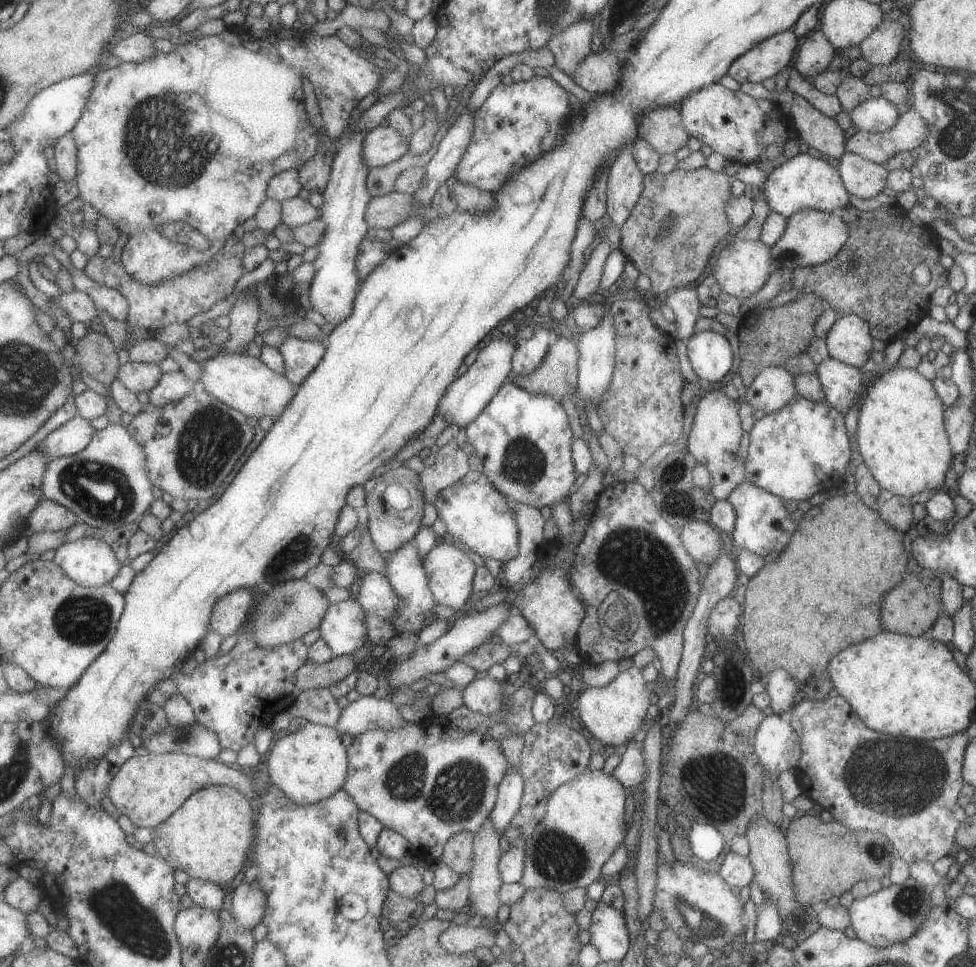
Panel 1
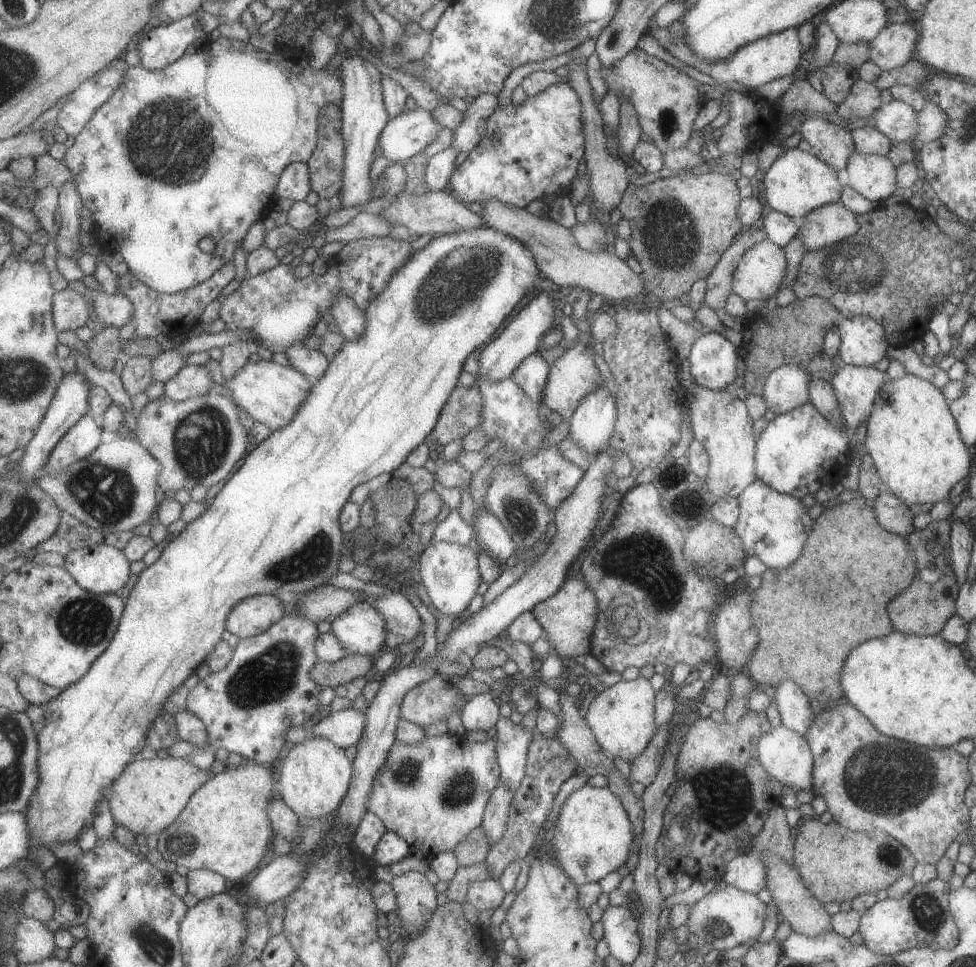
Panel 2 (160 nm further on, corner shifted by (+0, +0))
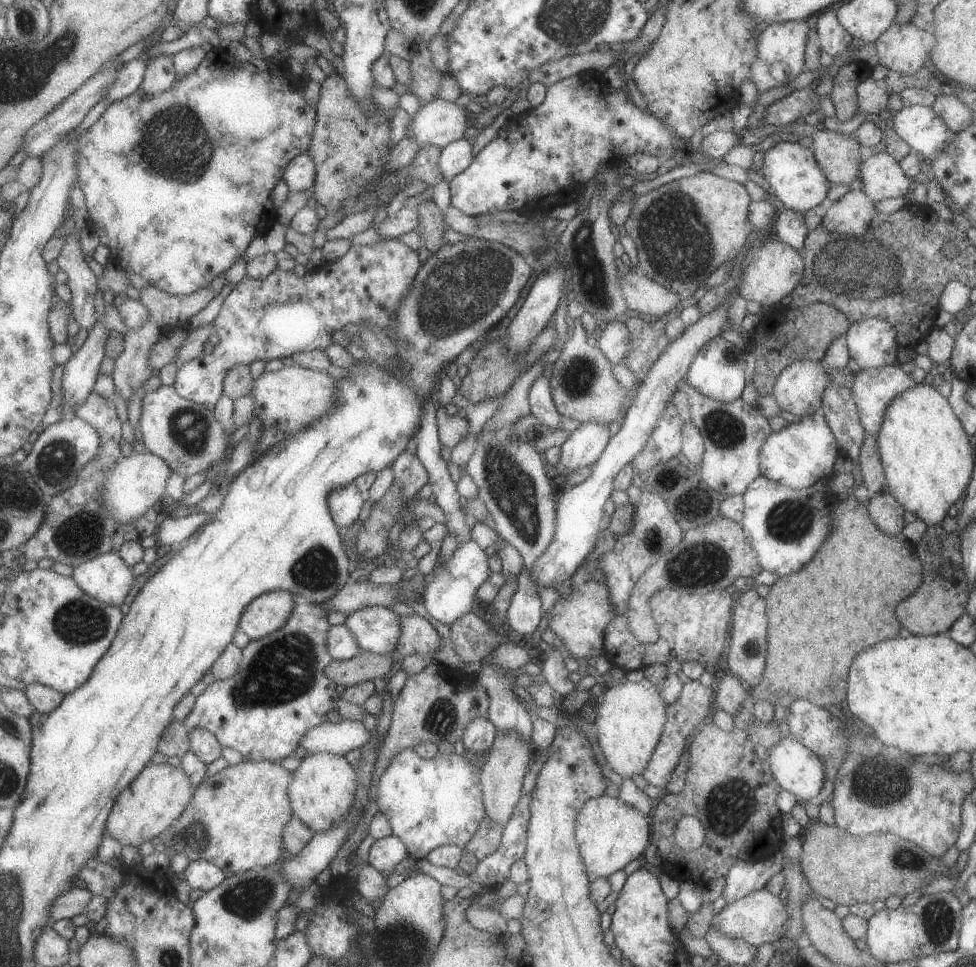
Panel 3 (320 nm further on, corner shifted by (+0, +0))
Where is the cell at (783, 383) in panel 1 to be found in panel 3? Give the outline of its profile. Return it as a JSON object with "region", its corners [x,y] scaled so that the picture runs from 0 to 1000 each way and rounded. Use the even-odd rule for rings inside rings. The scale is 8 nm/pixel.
{"region":[[[817,371],[800,383],[791,400],[791,408],[800,425],[828,430],[840,427],[841,407],[849,389],[838,372]]]}

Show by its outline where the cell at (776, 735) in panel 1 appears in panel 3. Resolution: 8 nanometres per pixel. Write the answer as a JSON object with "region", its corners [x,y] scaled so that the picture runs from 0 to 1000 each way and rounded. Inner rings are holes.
{"region":[[[802,761],[788,776],[789,798],[796,812],[821,829],[836,827],[844,808],[841,786],[814,765]]]}

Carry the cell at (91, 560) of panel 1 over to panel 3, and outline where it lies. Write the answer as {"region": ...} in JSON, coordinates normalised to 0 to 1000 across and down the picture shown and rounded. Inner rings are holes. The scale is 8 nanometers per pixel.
{"region":[[[122,571],[103,573],[75,588],[74,596],[86,612],[95,618],[126,628],[128,618],[134,614],[138,604],[137,587]]]}

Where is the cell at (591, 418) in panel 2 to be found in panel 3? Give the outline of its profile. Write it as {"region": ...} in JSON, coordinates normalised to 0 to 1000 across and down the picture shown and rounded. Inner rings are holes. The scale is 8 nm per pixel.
{"region":[[[610,434],[594,437],[586,445],[581,455],[573,461],[573,480],[564,485],[566,493],[573,495],[577,490],[596,483],[606,483],[620,464],[624,453],[624,441]]]}

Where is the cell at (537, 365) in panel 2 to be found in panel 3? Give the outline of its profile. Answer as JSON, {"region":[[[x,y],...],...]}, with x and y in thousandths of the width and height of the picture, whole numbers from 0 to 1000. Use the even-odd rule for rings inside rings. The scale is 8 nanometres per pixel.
{"region":[[[561,387],[550,389],[541,402],[540,416],[545,428],[555,440],[569,445],[574,444],[573,428],[565,414]]]}

